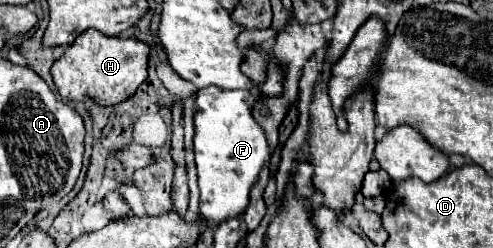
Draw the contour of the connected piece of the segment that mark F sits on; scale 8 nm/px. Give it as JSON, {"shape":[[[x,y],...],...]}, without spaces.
{"shape":[[[198,89],[194,101],[194,157],[200,187],[200,215],[212,223],[222,223],[246,211],[250,189],[262,165],[270,159],[270,149],[260,125],[252,117],[254,95],[246,89]]]}

